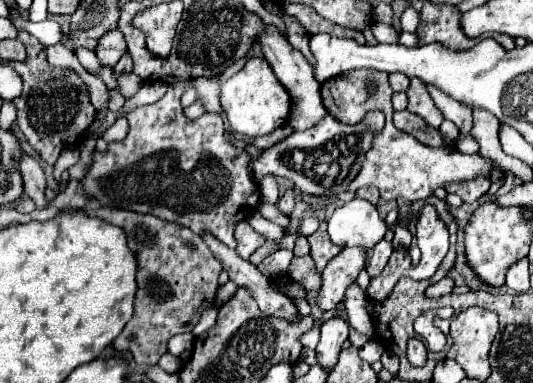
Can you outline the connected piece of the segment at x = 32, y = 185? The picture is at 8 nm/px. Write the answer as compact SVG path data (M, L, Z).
M25 155L21 159L21 165L19 167L21 167L23 183L25 183L25 195L29 195L35 201L37 209L45 209L49 205L49 201L45 197L47 183L45 183L45 173L43 173L41 165L33 157Z

